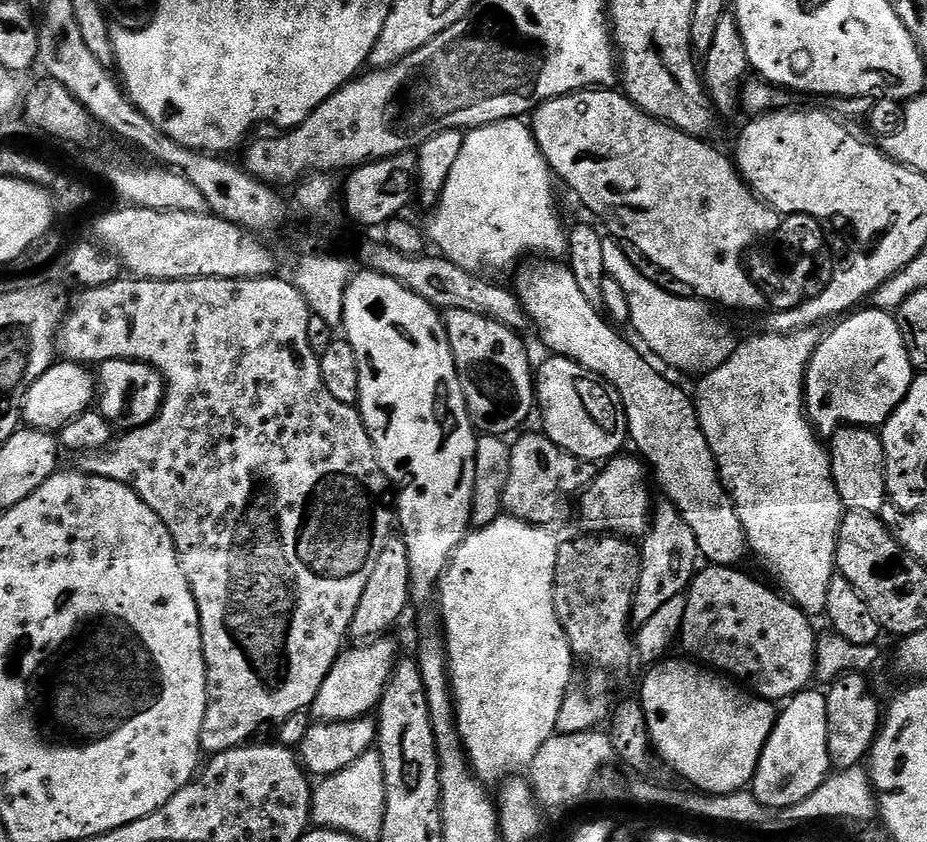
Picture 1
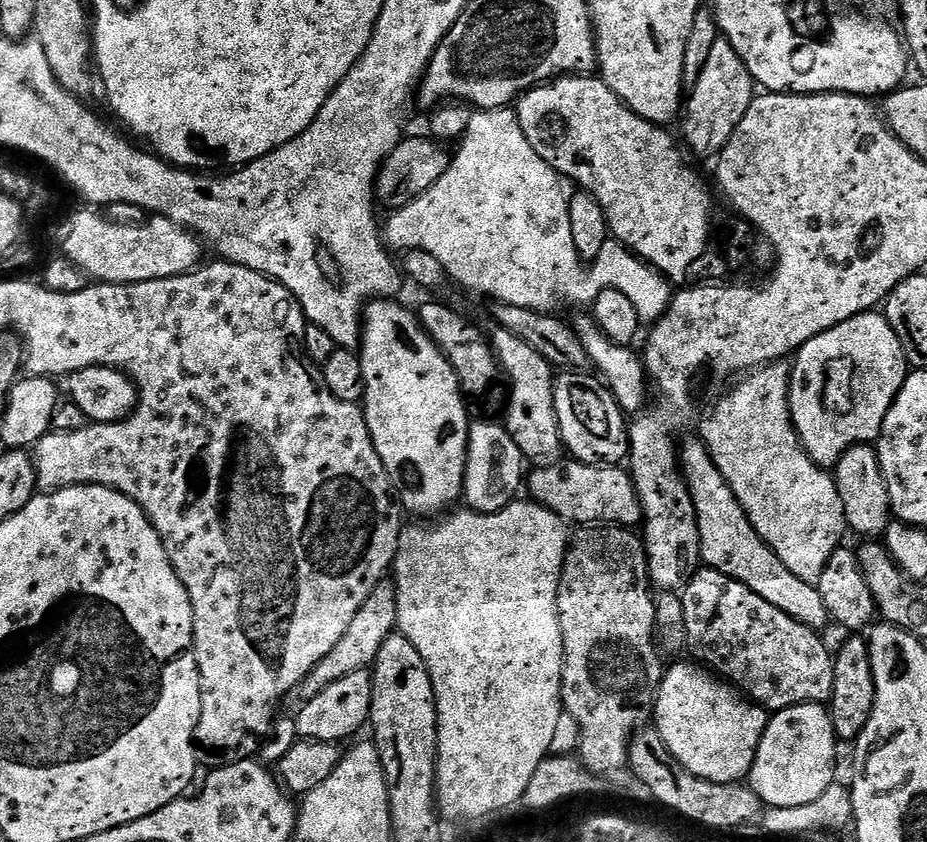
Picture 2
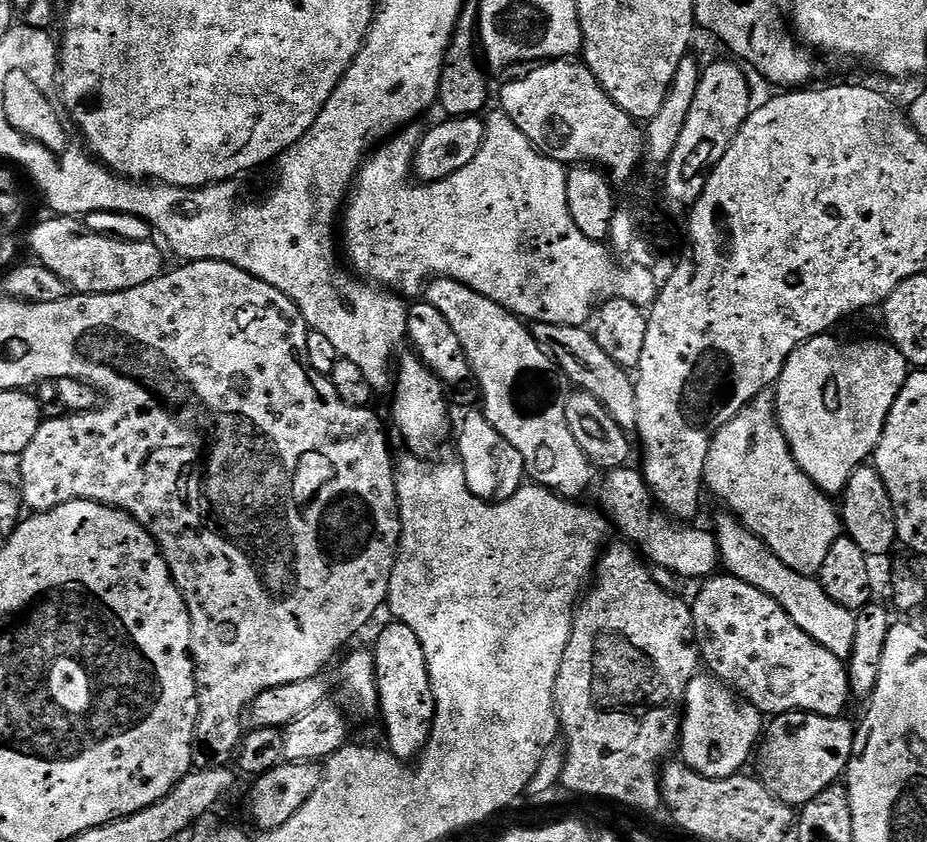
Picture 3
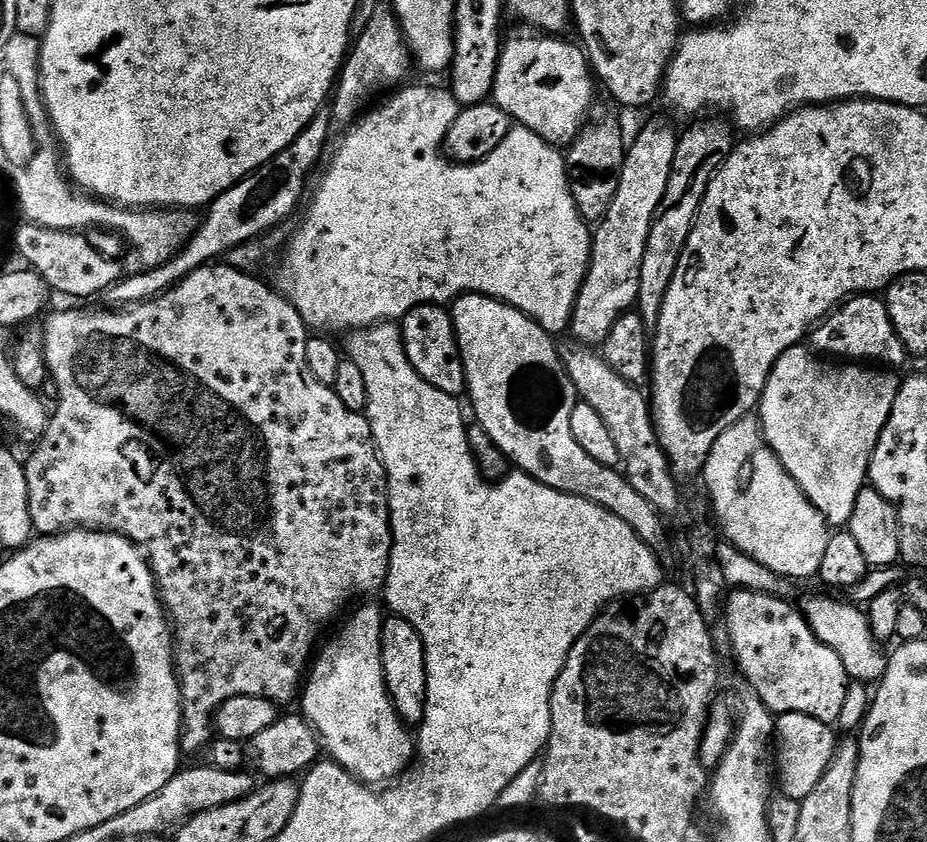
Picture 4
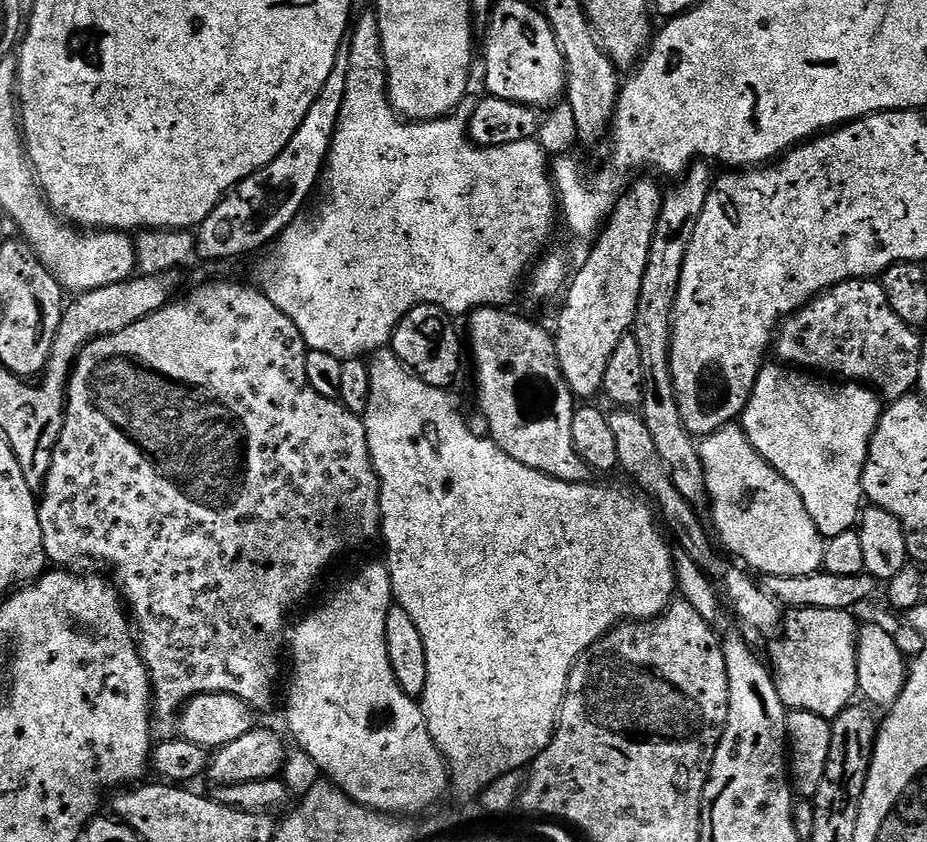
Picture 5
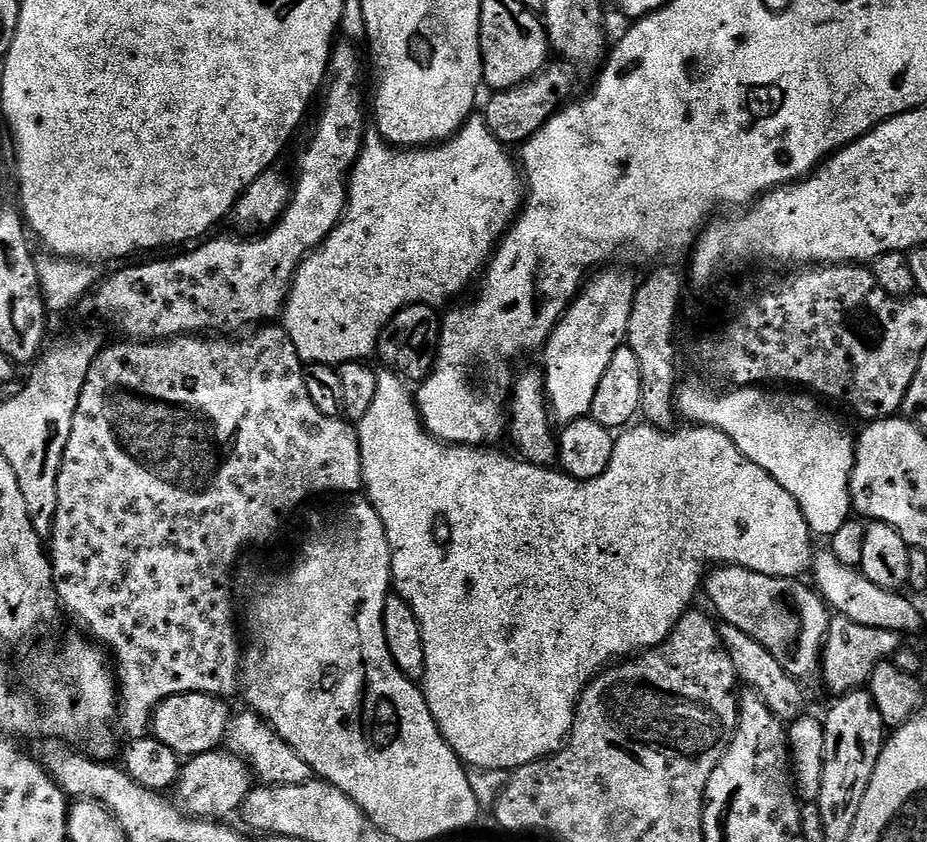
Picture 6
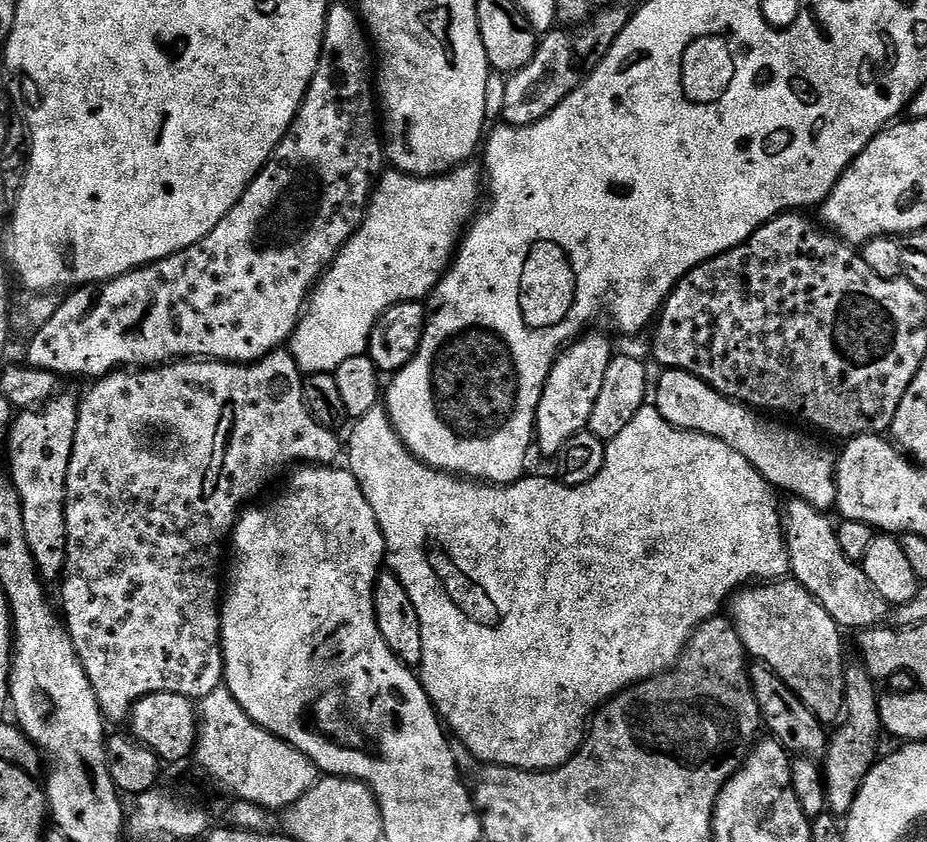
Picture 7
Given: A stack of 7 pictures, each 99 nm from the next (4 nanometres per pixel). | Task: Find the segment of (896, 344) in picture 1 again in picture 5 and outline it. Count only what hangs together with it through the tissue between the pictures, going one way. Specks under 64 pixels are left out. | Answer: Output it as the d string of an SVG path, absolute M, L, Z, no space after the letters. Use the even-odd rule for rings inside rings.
M780 362L765 363L758 374L748 405L743 410L742 427L760 457L774 466L774 470L778 470L778 474L782 474L782 478L794 486L794 490L798 490L821 536L831 538L857 527L865 499L864 467L868 448L872 445L872 435L880 425L882 400L871 387L862 384L823 384L820 381L823 379L807 380L804 376L807 375L801 374L795 367Z

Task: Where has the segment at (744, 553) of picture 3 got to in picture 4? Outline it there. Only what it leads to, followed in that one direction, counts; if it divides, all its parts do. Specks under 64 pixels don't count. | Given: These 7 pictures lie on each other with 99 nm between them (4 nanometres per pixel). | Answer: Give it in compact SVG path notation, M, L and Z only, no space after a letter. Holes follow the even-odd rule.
M808 596L804 601L799 601L798 607L804 613L810 630L838 658L842 658L842 666L846 666L846 674L852 682L878 682L884 677L884 671L888 665L888 656L883 652L881 641L872 637L872 627L868 621L867 611L847 599L831 600L828 596Z

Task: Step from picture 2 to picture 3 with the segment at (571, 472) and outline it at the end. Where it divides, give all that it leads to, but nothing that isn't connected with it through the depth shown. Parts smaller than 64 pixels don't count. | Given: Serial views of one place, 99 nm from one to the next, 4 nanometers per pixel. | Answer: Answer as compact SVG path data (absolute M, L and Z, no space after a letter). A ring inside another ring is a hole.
M625 466L611 469L605 476L608 477L605 478L604 489L600 492L601 506L599 505L603 515L614 525L615 531L617 528L624 535L621 537L635 545L657 569L665 568L676 576L685 576L688 580L700 582L721 567L715 535L709 529L707 532L704 528L692 528L696 526L673 520L656 503L644 481L643 471L636 469L635 472L632 466Z

